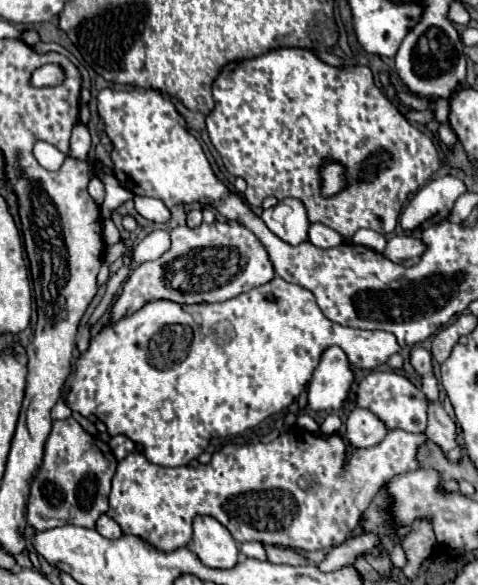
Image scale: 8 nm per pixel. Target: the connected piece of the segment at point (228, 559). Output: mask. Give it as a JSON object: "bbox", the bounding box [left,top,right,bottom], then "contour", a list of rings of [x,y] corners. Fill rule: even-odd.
{"bbox":[191,516,239,568],"contour":[[[195,516],[191,550],[209,568],[233,568],[239,558],[239,548],[231,532],[213,516]]]}

